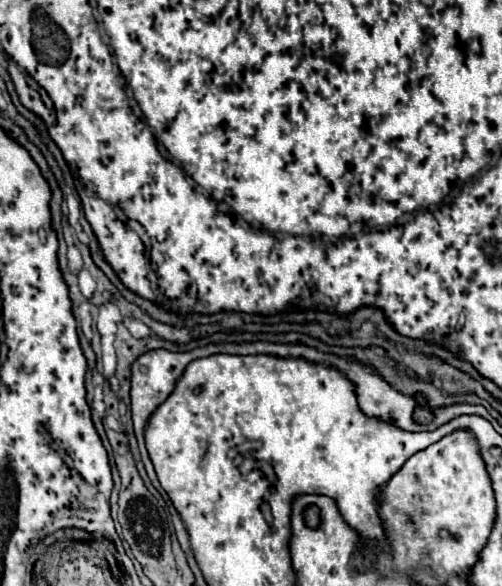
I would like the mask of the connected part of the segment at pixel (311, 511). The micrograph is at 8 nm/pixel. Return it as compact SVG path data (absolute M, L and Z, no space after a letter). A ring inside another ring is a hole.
M311 504L311 506L305 508L305 524L309 528L319 528L319 524L321 524L321 510L319 510L319 506Z

